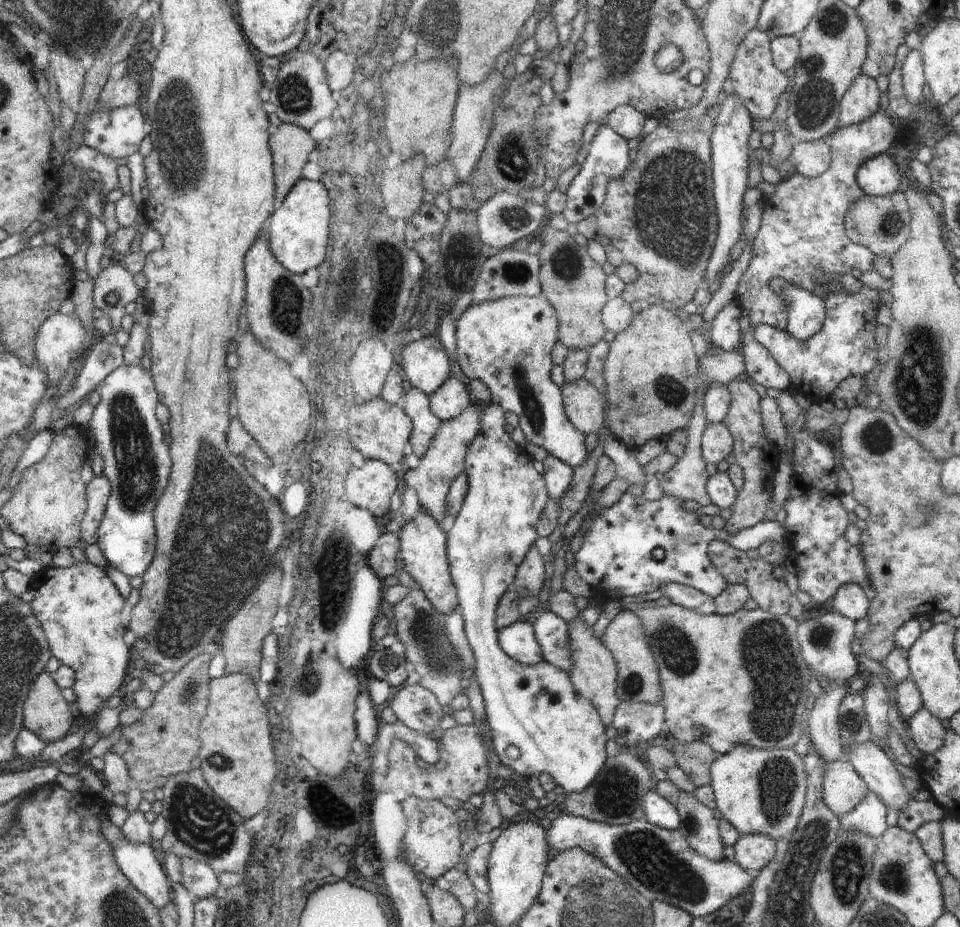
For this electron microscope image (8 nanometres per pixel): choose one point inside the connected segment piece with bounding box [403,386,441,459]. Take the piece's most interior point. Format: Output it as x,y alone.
425,423

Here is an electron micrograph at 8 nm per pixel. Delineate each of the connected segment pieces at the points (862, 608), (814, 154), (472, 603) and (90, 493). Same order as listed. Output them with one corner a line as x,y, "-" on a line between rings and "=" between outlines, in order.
848,583
836,591
828,608
857,622
868,614
870,603
860,584
=
823,139
795,143
789,161
802,176
816,178
828,170
831,163
831,148
=
489,402
483,409
481,416
481,423
479,428
479,433
476,438
472,440
470,446
468,447
463,472
466,473
468,477
468,488
466,491
466,498
462,503
462,508
455,518
454,525
452,529
447,533
447,557
450,565
450,574
453,584
457,588
458,604
457,609
462,613
464,617
464,630
467,634
467,639
471,649
473,650
473,655
475,656
475,681
479,684
481,695
483,696
483,701
485,702
485,713
486,719
488,721
488,726
490,730
490,736
492,739
492,746
494,752
498,755
501,760
501,764
509,767
514,772
521,775
522,778
529,778
530,776
540,776
542,773
548,773
552,778
559,784
563,786
566,794
571,792
580,792
584,788
589,787
592,781
596,778
600,769
604,766
606,762
606,726
602,724
600,715
593,704
577,694
576,689
570,682
569,676
566,671
560,670
557,666
550,664
546,661
540,661
538,664
533,664
528,666
519,663
517,660
510,658
501,648
498,642
498,630
495,625
496,609
501,599
501,596
512,586
513,580
516,576
517,568
519,564
524,560
524,557
528,554
528,551
534,546
535,541
538,538
537,533
537,522
540,515
545,509
546,503
549,499
549,494
547,491
547,486
545,483
545,478
540,475
532,465
533,458
528,455
526,450
514,443
514,440
510,437
510,434
504,431
504,413
505,410
492,402
=
96,475
87,484
87,511
81,525
81,538
89,545
97,542
98,529
111,492
110,481
104,475

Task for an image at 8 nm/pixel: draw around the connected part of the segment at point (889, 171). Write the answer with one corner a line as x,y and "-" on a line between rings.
882,153
864,160
856,178
865,195
883,197
898,191
902,173
901,166
889,154

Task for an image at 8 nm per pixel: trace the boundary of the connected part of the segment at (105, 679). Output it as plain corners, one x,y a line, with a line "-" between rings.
88,561
77,562
67,569
48,568
47,573
33,579
33,587
35,599
30,606
44,631
50,652
75,672
72,689
77,709
86,720
94,722
108,698
114,692
124,693
128,687
132,661
129,647
124,643
126,628
120,623
126,600
108,575

